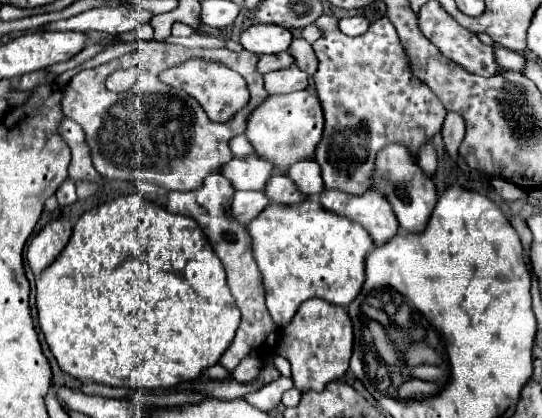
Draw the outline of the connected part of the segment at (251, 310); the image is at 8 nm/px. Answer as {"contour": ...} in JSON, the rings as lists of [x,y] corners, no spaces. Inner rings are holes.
{"contour":[[[214,172],[214,174],[208,174],[208,176],[206,176],[204,186],[202,186],[200,190],[192,190],[192,192],[170,192],[170,194],[168,194],[168,202],[166,202],[166,210],[174,212],[174,214],[190,216],[190,218],[194,218],[194,220],[202,226],[206,238],[210,240],[214,252],[218,254],[220,262],[222,262],[224,268],[226,268],[228,286],[230,286],[234,298],[236,298],[236,304],[238,304],[240,312],[242,312],[242,324],[240,324],[240,328],[238,328],[238,332],[236,332],[236,338],[234,338],[234,342],[230,344],[230,348],[220,356],[220,366],[224,366],[228,372],[232,372],[246,356],[254,356],[254,358],[262,358],[264,354],[270,356],[270,354],[274,352],[274,348],[276,348],[278,334],[280,334],[280,328],[272,322],[272,318],[270,318],[270,314],[268,314],[268,310],[266,310],[266,306],[264,306],[262,274],[260,274],[260,270],[258,270],[258,266],[256,266],[256,262],[254,262],[254,254],[252,254],[252,250],[250,250],[250,234],[248,234],[248,230],[246,230],[246,224],[244,224],[244,230],[242,230],[242,224],[240,224],[238,220],[234,220],[234,216],[230,214],[230,206],[232,206],[234,192],[236,192],[236,190],[230,186],[228,178]]]}

